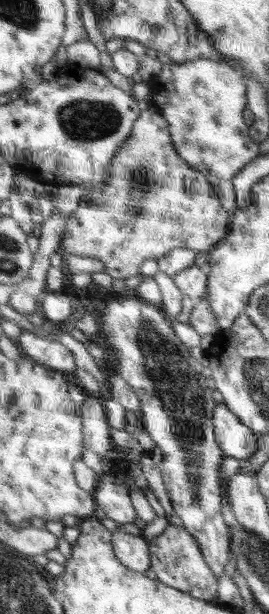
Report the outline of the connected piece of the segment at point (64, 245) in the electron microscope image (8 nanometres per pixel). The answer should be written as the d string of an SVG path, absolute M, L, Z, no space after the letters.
M145 107L141 109L139 117L133 124L129 137L122 143L115 157L113 157L111 163L107 166L106 175L105 181L102 183L104 186L98 185L97 188L92 189L89 194L85 194L85 196L81 198L79 207L71 214L63 232L60 251L64 255L68 254L98 259L104 265L103 272L109 274L113 279L127 279L136 276L140 273L140 267L145 260L158 260L160 257L165 257L174 249L185 247L194 249L197 252L205 251L209 253L230 231L231 214L221 205L215 189L209 189L209 185L197 185L199 172L177 155L170 138L169 124L159 112L155 113Z

